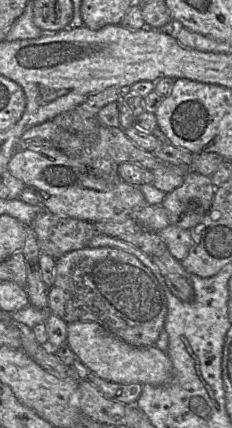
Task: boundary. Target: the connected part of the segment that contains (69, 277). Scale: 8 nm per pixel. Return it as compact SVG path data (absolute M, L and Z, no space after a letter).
M85 247L55 261L55 280L48 289L48 308L67 324L95 322L133 347L154 346L164 324L168 303L162 286L135 256L113 247Z

